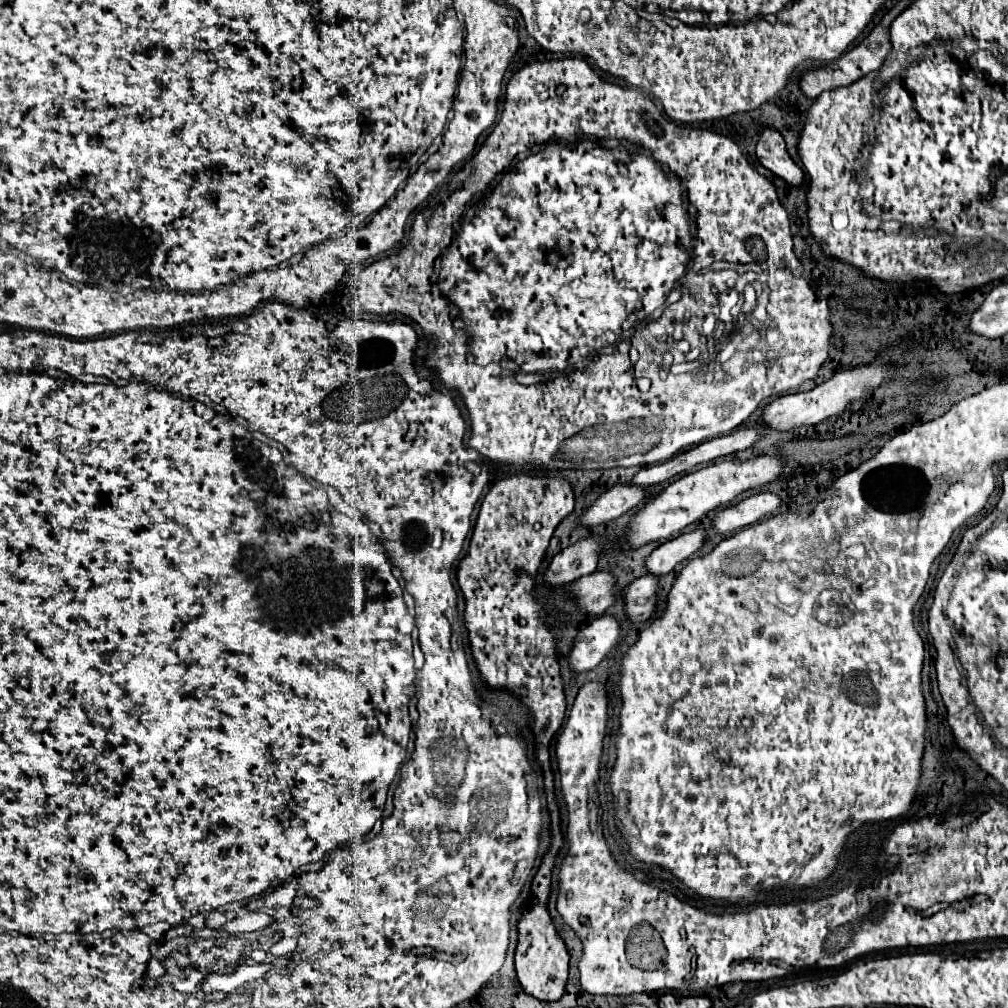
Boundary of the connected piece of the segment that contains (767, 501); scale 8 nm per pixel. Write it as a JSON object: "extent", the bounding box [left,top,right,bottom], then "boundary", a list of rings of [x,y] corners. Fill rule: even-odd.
{"extent":[713,492,781,534],"boundary":[[[771,492],[753,494],[741,500],[739,504],[719,512],[713,520],[713,528],[721,534],[731,534],[771,516],[775,510],[779,510],[779,506],[781,506],[781,498],[777,494]]]}

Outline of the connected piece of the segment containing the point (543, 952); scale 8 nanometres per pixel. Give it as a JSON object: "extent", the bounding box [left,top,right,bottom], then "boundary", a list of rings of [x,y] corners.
{"extent":[515,894,569,1002],"boundary":[[[533,894],[529,910],[523,910],[523,916],[519,920],[515,968],[517,968],[517,978],[527,994],[543,1002],[555,1002],[565,992],[567,974],[569,974],[569,952],[553,926],[553,918],[549,916],[547,902],[549,902],[549,894]]]}

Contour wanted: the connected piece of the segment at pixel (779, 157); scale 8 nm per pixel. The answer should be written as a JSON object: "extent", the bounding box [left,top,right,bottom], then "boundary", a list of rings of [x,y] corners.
{"extent":[757,128,805,186],"boundary":[[[765,128],[757,142],[757,158],[759,162],[771,170],[775,176],[783,178],[791,186],[801,186],[805,180],[803,170],[791,160],[785,148],[785,140],[777,130]]]}

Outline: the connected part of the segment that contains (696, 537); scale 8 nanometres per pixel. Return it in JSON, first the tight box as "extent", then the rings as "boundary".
{"extent":[645,528,707,576],"boundary":[[[699,528],[667,540],[657,550],[653,550],[651,556],[645,560],[647,572],[651,572],[655,576],[669,574],[677,564],[685,562],[695,552],[699,552],[705,542],[707,542],[707,532],[699,530]]]}

